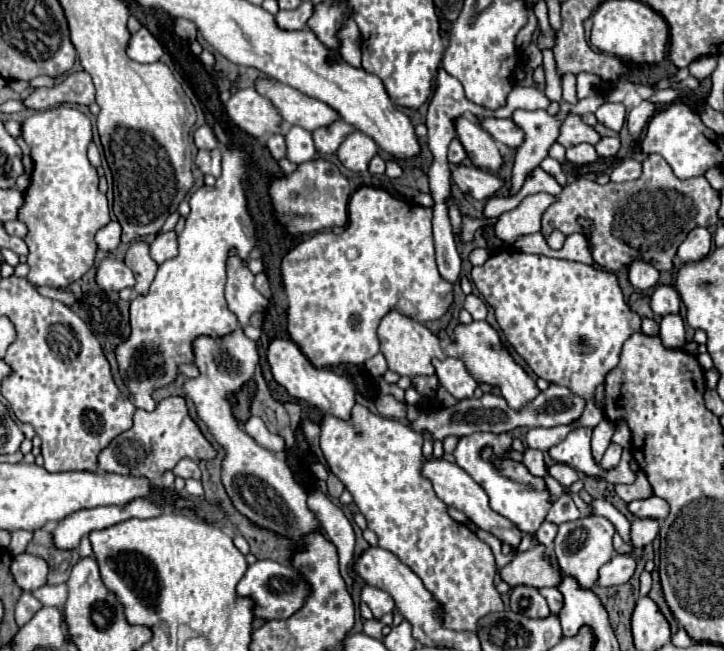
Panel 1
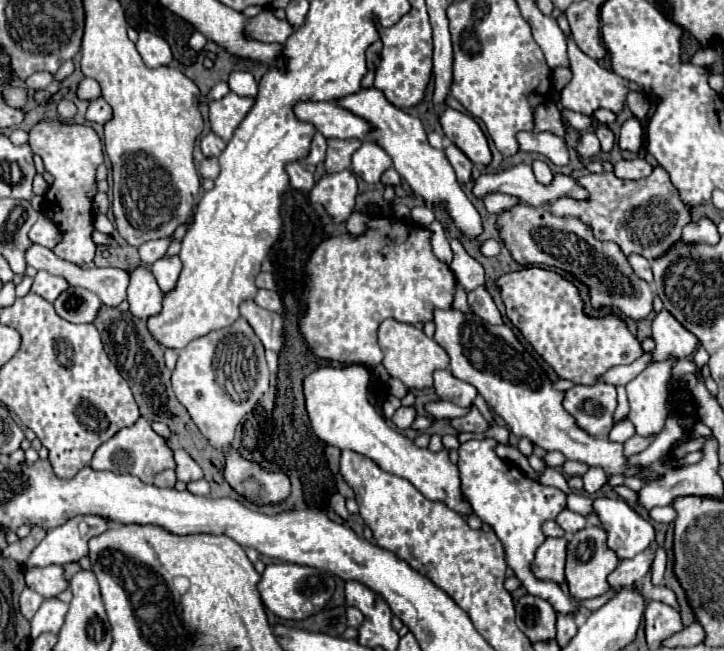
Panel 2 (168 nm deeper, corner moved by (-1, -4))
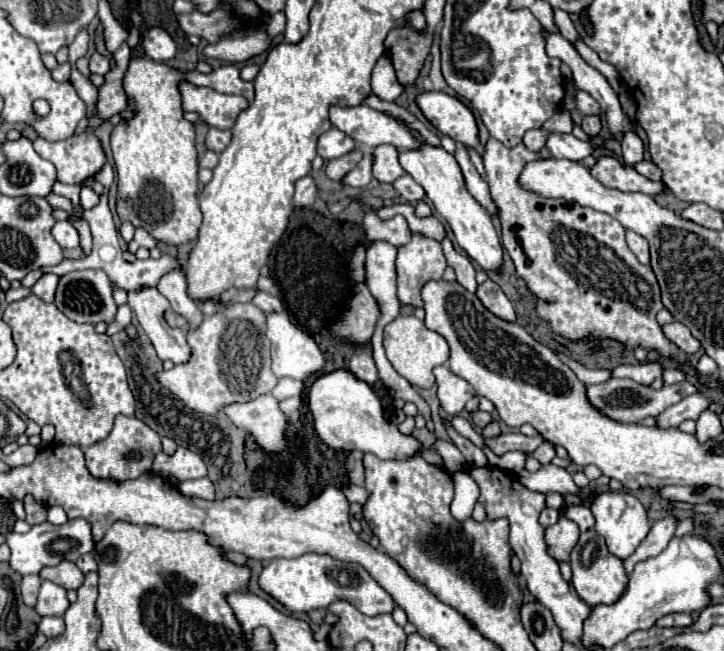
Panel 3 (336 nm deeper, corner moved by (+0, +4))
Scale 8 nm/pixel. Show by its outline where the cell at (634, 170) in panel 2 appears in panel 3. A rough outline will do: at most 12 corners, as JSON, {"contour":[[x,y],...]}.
{"contour":[[654,162],[634,166],[648,180],[662,182],[662,172]]}

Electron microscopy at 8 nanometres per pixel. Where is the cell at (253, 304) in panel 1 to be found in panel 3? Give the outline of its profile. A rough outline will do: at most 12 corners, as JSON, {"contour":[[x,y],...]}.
{"contour":[[286,312],[268,314],[272,372],[306,380],[326,356]]}

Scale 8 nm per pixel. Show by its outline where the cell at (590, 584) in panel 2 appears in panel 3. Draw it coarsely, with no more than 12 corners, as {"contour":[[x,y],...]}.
{"contour":[[594,528],[572,550],[572,586],[588,606],[628,586],[622,560]]}

